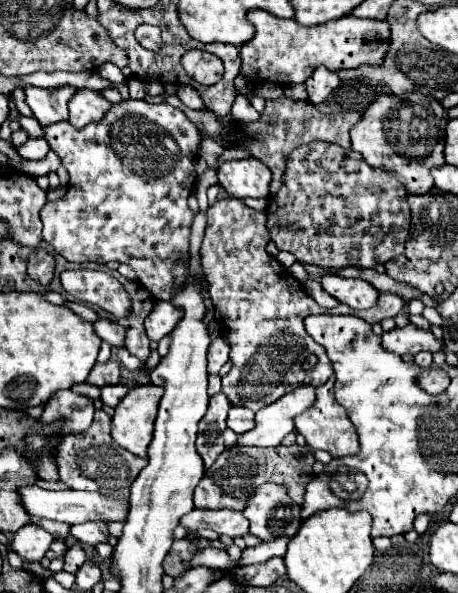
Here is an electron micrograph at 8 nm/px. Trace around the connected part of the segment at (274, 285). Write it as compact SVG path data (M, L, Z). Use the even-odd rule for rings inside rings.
M220 199L208 207L206 215L208 225L200 249L202 271L208 279L216 325L230 345L230 361L234 363L230 373L222 377L222 393L230 403L242 403L258 411L298 385L324 385L332 377L332 365L326 357L326 349L314 343L306 333L302 319L310 313L346 313L346 305L338 305L338 309L316 305L302 289L302 283L296 281L278 259L266 253L266 243L270 241L266 213L258 213L238 199ZM308 353L318 357L318 365L312 371L302 369L302 361ZM264 367L286 367L282 381L264 381ZM244 383L266 383L266 395L258 399L244 397Z

